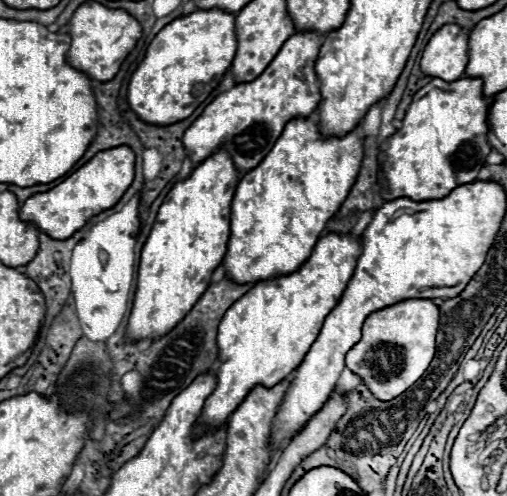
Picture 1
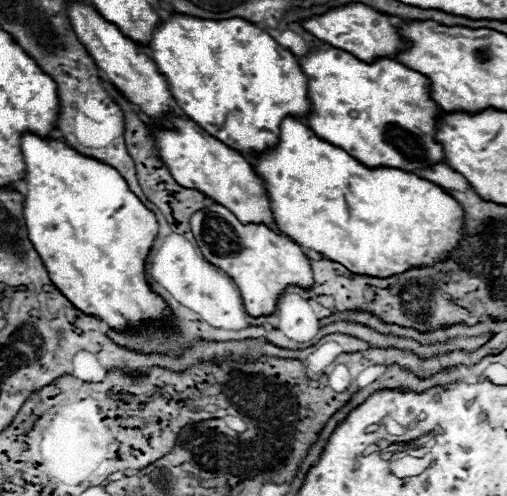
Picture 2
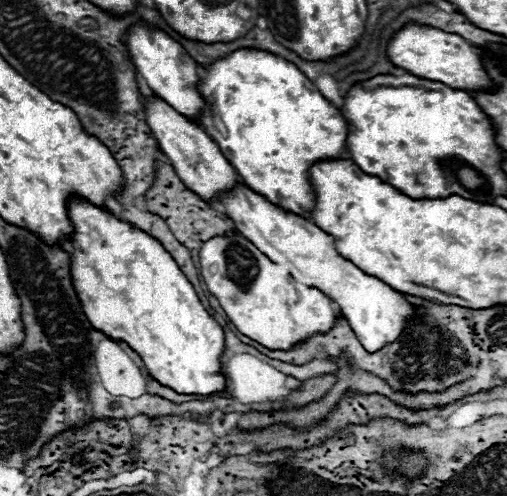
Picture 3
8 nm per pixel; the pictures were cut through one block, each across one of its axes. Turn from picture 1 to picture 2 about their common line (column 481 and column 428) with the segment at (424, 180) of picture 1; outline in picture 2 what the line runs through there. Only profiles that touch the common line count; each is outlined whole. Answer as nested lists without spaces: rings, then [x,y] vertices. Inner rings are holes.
[[[338,48],[314,50],[298,62],[308,78],[314,108],[304,124],[318,138],[346,150],[368,168],[414,172],[432,170],[438,162],[446,164],[442,146],[434,140],[442,110],[430,96],[426,76],[388,58],[366,64]]]

